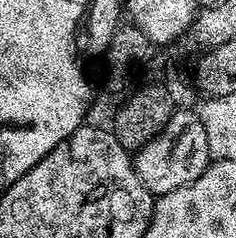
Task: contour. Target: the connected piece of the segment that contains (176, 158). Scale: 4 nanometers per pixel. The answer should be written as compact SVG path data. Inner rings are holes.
M177 107L168 125L153 140L138 149L134 163L146 190L150 190L153 197L158 197L194 182L194 178L201 176L208 168L210 157L206 129L200 121L199 113L193 109L191 112L188 108Z

